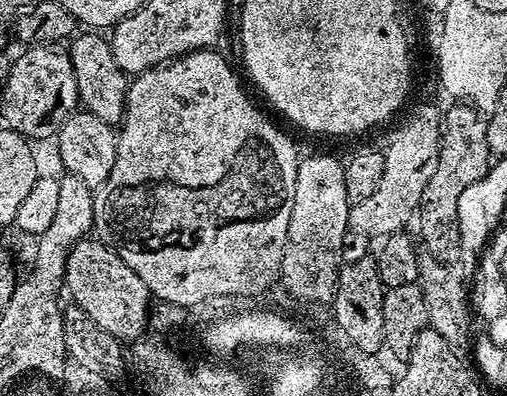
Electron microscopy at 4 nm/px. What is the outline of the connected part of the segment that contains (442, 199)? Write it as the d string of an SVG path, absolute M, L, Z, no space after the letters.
M457 102L454 108L444 113L441 133L441 152L427 188L423 191L419 209L421 236L425 239L424 248L434 260L450 262L463 249L459 232L463 221L459 218L459 200L469 186L475 186L491 167L491 157L487 146L487 123L472 104Z

